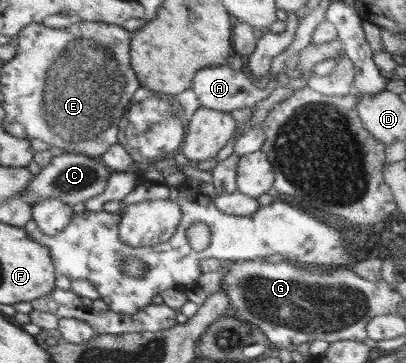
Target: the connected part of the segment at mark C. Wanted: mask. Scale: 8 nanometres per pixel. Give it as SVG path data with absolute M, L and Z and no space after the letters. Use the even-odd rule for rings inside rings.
M63 153L59 157L52 157L51 162L42 167L41 172L34 175L26 189L20 191L17 196L31 207L42 199L53 198L60 199L72 207L77 203L85 203L88 199L101 195L111 174L111 169L98 159L81 154Z

